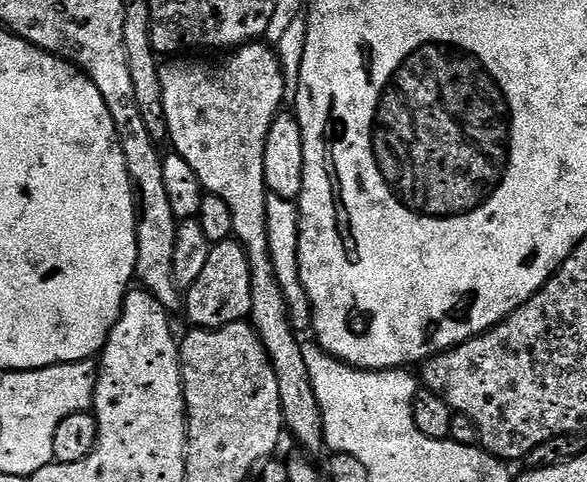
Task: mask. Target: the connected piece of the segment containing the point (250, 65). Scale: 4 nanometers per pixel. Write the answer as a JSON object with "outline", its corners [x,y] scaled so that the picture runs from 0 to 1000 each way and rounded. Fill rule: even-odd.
{"outline":[[[451,85],[421,87],[417,95],[407,95],[387,110],[380,129],[371,129],[363,137],[358,129],[303,129],[310,124],[296,124],[291,137],[286,133],[276,137],[276,197],[279,199],[279,232],[283,234],[283,255],[286,257],[286,286],[293,297],[295,309],[307,326],[320,336],[322,346],[339,369],[339,380],[346,396],[354,402],[375,407],[375,415],[382,415],[382,423],[388,423],[388,432],[395,432],[395,465],[399,467],[399,494],[419,519],[419,529],[426,541],[429,556],[429,639],[426,641],[424,670],[431,676],[434,689],[443,697],[443,705],[450,714],[450,722],[460,741],[460,753],[467,757],[470,772],[470,799],[477,805],[477,838],[480,840],[480,873],[486,890],[501,898],[501,909],[521,934],[550,932],[552,911],[549,907],[549,865],[545,863],[545,838],[538,830],[538,813],[532,805],[532,780],[525,780],[525,755],[518,755],[518,730],[514,728],[516,712],[508,710],[509,695],[497,680],[494,658],[491,656],[491,639],[484,614],[477,606],[477,589],[470,581],[470,564],[463,548],[463,531],[457,523],[457,465],[453,463],[453,376],[450,373],[450,299],[457,290],[457,274],[463,266],[467,245],[482,226],[480,210],[491,203],[487,191],[487,168],[480,156],[480,135],[474,122],[472,110]]]}

